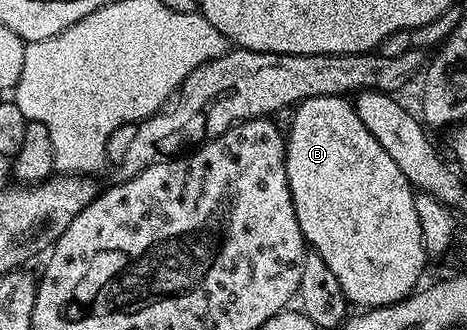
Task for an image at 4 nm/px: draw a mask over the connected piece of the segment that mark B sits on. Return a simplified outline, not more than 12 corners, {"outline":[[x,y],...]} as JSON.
{"outline":[[341,95],[285,135],[297,225],[348,304],[429,261],[416,188]]}

